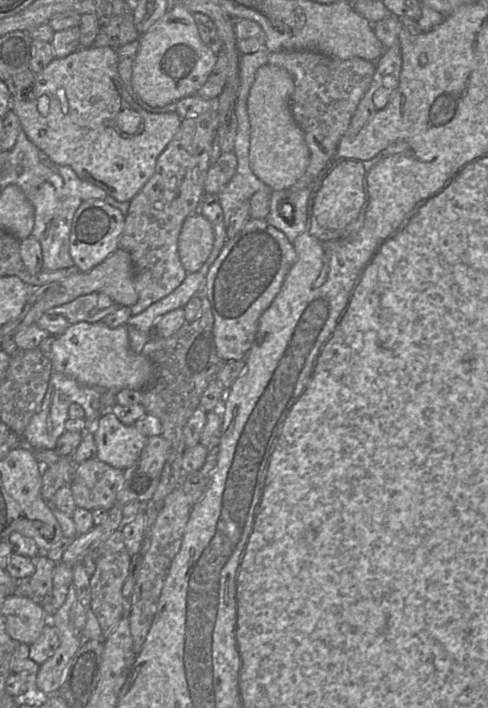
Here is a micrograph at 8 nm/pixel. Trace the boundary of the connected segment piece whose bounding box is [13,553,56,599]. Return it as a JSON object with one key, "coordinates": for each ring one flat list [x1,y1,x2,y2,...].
{"coordinates":[[40,553,34,560,34,563,35,572,29,579,17,579,17,589,13,595,42,599,53,589,53,576,56,563,48,558,45,553]]}

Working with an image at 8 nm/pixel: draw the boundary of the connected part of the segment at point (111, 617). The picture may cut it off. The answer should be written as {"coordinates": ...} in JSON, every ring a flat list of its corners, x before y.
{"coordinates":[[121,528,114,531,97,549,97,566,90,575,91,609,94,612,103,637,107,638,124,616,124,597,122,587,128,576,131,556,129,555]]}

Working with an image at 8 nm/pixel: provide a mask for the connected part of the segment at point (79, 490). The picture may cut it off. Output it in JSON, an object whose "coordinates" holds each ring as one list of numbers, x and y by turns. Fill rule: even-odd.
{"coordinates":[[94,458,74,467,70,488,77,507,110,510,117,503,116,493,122,483,123,470]]}

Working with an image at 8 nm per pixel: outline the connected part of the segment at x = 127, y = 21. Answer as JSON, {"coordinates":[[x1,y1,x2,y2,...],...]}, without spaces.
{"coordinates":[[132,11,117,16,100,16,99,32,95,38,94,46,109,46,115,49,139,39,141,34,137,31]]}

